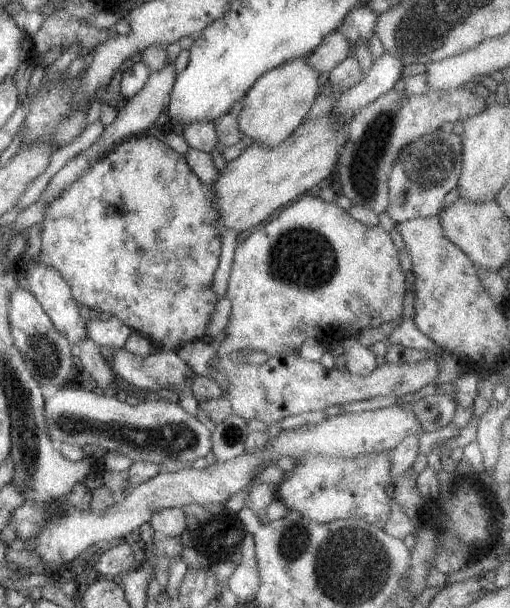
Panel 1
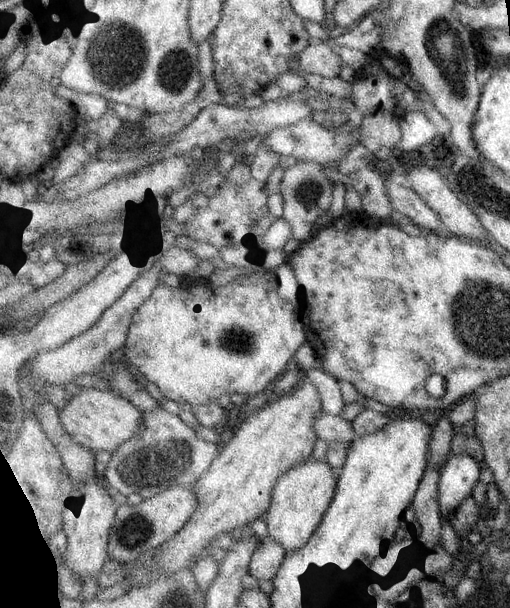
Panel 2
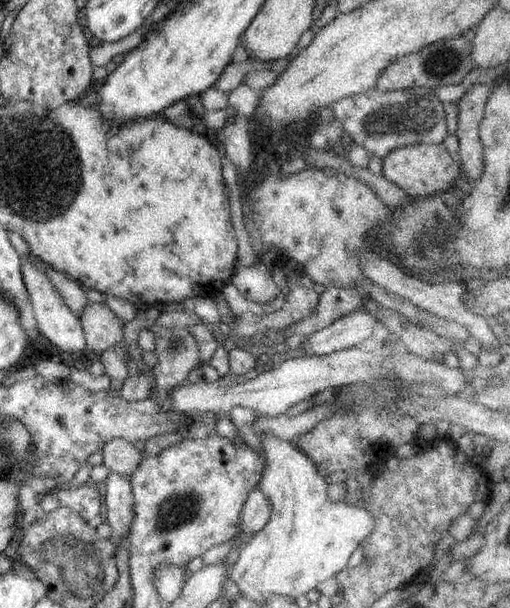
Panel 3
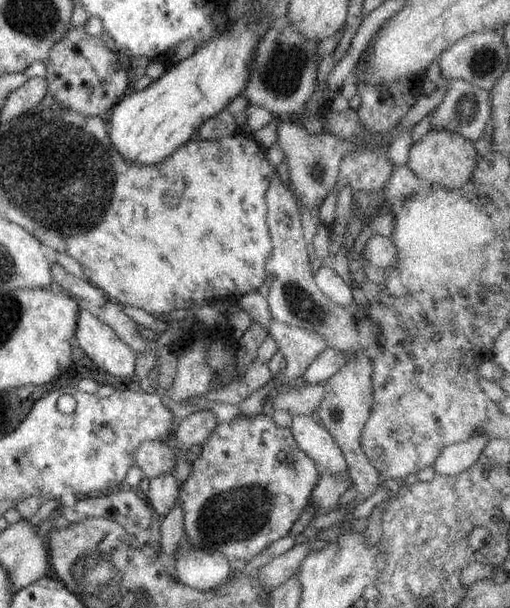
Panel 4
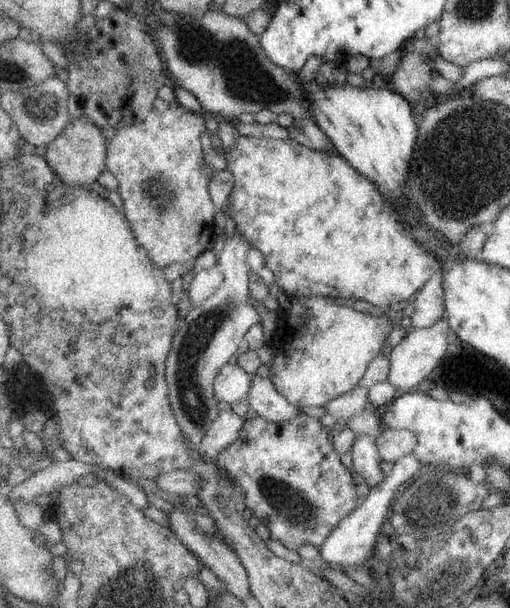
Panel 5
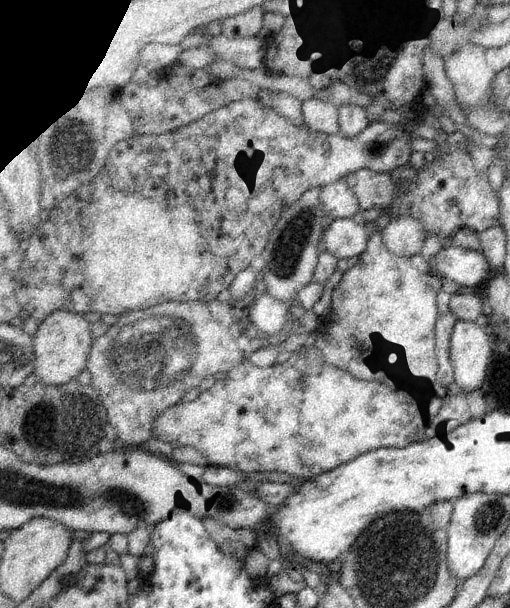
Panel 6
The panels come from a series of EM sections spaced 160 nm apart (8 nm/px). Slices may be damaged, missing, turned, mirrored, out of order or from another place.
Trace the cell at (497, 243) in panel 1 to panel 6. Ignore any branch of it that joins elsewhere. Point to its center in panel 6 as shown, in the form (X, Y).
(62, 343)

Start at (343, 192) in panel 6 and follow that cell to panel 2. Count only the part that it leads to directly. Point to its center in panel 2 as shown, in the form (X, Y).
(134, 47)

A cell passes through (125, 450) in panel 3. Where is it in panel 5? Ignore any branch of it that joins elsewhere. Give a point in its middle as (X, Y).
(392, 445)

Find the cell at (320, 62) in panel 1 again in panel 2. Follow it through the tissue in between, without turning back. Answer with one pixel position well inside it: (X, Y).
(264, 564)

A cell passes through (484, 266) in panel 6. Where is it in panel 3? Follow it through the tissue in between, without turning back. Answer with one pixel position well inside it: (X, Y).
(119, 516)

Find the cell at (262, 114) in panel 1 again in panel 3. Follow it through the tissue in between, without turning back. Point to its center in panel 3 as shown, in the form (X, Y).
(272, 34)

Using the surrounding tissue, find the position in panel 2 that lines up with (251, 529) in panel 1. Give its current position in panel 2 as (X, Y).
(225, 64)

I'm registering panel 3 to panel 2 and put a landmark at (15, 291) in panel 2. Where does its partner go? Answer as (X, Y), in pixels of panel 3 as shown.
(486, 327)

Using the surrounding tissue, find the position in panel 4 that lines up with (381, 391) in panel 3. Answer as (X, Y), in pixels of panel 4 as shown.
(426, 394)

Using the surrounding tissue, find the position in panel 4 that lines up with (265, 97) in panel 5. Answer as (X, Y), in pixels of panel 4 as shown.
(249, 94)

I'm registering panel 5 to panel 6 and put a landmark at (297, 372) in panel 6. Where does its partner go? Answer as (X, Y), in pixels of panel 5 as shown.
(282, 254)

